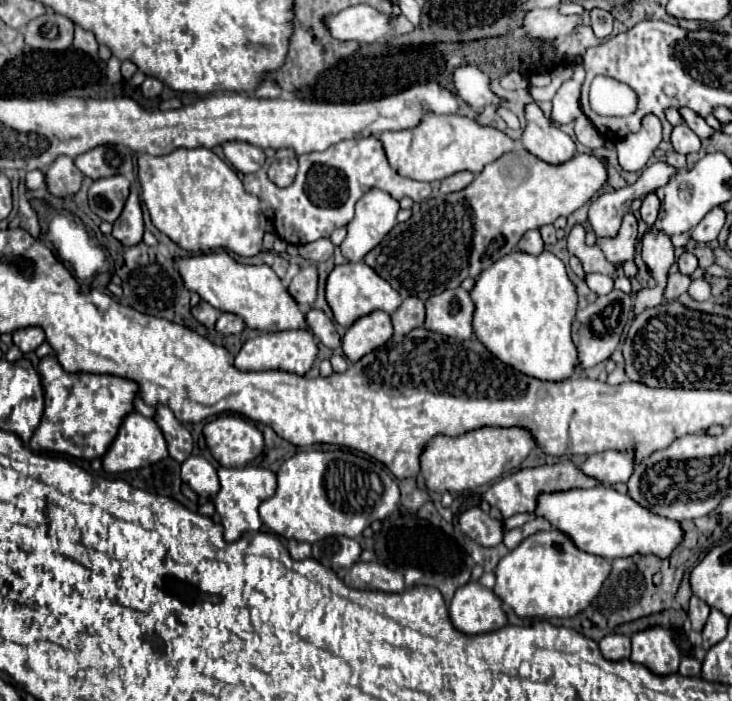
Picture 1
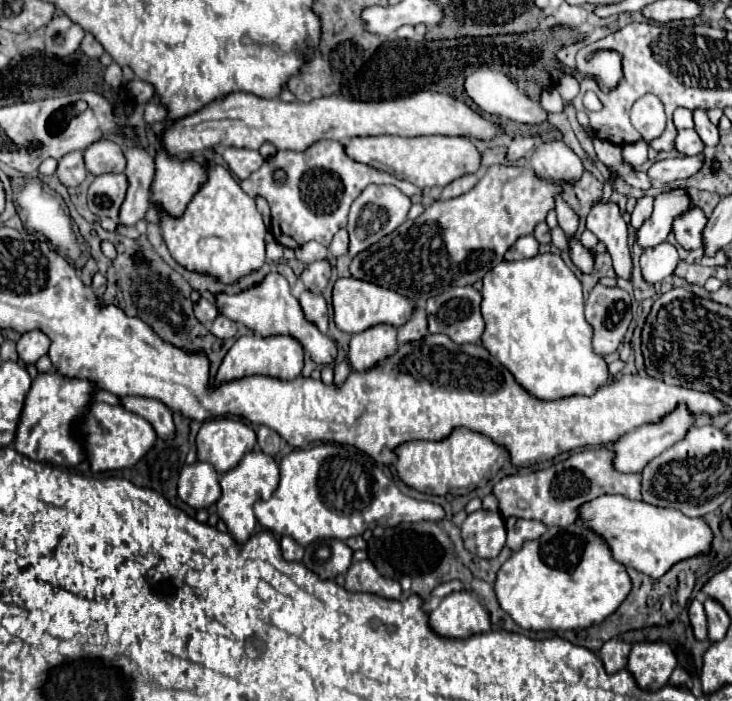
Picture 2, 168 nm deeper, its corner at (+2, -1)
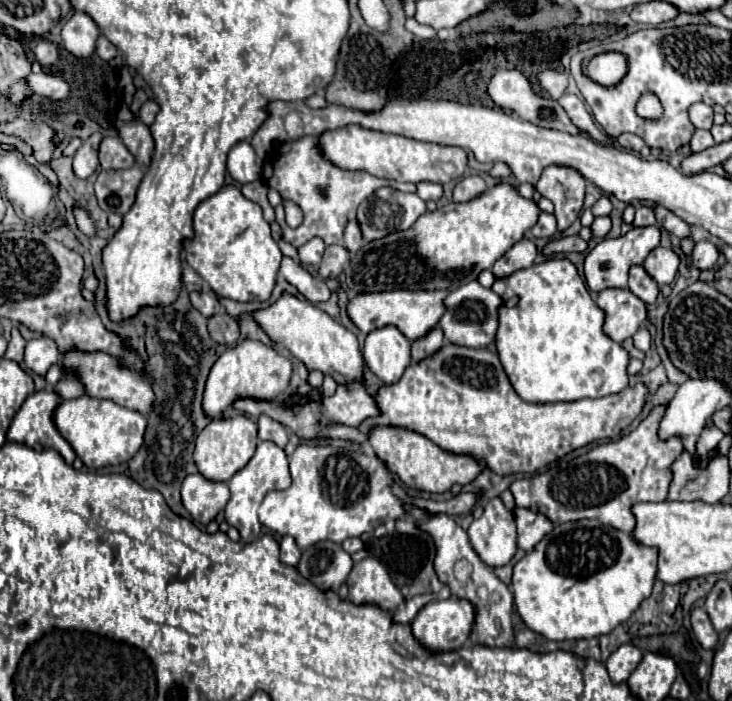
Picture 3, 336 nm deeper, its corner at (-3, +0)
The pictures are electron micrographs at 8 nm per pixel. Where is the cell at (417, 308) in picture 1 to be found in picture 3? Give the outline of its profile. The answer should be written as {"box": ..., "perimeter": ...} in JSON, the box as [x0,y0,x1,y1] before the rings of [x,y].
{"box":[412,327,444,363],"perimeter":[[[438,327],[438,329],[434,329],[434,333],[428,333],[426,337],[412,343],[412,361],[420,363],[420,361],[432,357],[434,353],[440,351],[442,345],[444,345],[444,333]]]}

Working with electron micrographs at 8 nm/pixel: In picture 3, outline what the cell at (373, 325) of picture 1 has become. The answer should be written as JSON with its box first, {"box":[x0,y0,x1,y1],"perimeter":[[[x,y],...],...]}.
{"box":[362,327,410,383],"perimeter":[[[382,327],[366,337],[362,349],[368,369],[384,383],[396,383],[410,365],[410,341],[396,327]]]}

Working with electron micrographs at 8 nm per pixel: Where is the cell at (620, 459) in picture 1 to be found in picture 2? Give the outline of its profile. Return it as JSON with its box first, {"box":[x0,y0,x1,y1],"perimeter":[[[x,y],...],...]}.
{"box":[613,406,695,474],"perimeter":[[[679,406],[677,410],[673,410],[673,414],[669,414],[669,418],[665,418],[665,422],[657,422],[653,426],[639,426],[637,430],[625,434],[625,438],[617,440],[613,444],[613,468],[621,474],[635,474],[641,472],[647,462],[651,462],[657,454],[661,454],[663,450],[667,450],[673,442],[681,440],[685,436],[685,430],[695,422],[695,418],[685,410],[685,406]]]}

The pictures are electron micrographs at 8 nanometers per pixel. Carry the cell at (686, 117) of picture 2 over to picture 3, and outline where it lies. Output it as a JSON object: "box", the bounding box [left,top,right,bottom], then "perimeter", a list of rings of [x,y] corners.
{"box":[690,103,712,129],"perimeter":[[[696,103],[690,107],[690,121],[698,127],[698,129],[710,129],[712,127],[712,107],[704,105],[704,103]]]}

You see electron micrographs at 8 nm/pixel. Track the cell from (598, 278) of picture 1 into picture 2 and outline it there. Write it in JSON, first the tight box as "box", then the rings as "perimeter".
{"box":[569,238,593,274],"perimeter":[[[577,238],[575,240],[569,240],[569,246],[571,246],[571,260],[573,260],[573,264],[583,274],[591,274],[593,272],[593,256],[589,254],[589,250],[583,248]]]}

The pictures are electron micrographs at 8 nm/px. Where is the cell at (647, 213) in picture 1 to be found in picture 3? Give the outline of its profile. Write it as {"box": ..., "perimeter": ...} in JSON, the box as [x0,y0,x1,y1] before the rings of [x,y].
{"box":[634,205,654,227],"perimeter":[[[638,205],[636,209],[636,217],[634,217],[634,227],[648,227],[654,225],[654,211],[646,205]]]}

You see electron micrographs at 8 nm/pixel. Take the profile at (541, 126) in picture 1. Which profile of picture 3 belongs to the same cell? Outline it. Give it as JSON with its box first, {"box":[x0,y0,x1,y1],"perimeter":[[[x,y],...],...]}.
{"box":[536,167,584,233],"perimeter":[[[546,167],[536,183],[536,191],[554,203],[554,217],[557,230],[562,233],[568,229],[580,215],[584,203],[584,177],[578,177],[574,169],[562,167]]]}

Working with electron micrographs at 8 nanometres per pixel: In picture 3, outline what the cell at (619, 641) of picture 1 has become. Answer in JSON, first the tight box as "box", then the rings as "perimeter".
{"box":[606,643,642,683],"perimeter":[[[628,643],[628,645],[622,645],[620,649],[616,649],[608,657],[606,669],[608,669],[614,683],[626,683],[630,673],[638,667],[640,661],[642,661],[642,651]]]}

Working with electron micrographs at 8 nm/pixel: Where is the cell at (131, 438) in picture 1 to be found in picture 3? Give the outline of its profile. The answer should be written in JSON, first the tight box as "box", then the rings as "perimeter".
{"box":[54,395,146,469],"perimeter":[[[82,395],[58,403],[54,411],[54,425],[60,435],[72,445],[76,455],[84,461],[84,465],[100,469],[106,465],[124,463],[134,457],[134,453],[142,447],[142,429],[146,429],[146,417],[142,417],[142,413],[138,411],[120,407],[114,401],[102,401],[90,395]]]}

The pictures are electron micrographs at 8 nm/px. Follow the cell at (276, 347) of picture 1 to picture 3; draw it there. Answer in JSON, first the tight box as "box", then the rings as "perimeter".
{"box":[202,339,292,419],"perimeter":[[[246,339],[240,345],[226,349],[212,365],[202,395],[202,411],[210,419],[218,419],[236,399],[276,401],[290,391],[290,377],[292,377],[292,361],[288,357],[278,355],[276,349],[260,341]]]}

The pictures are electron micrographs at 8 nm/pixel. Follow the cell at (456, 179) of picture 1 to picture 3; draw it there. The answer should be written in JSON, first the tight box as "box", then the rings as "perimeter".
{"box":[454,175,486,203],"perimeter":[[[470,175],[460,179],[460,183],[454,187],[454,201],[456,203],[466,203],[486,191],[486,183],[478,175]]]}

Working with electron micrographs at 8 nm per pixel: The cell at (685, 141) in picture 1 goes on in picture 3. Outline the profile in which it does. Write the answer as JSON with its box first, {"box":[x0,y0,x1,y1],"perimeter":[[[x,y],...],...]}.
{"box":[690,129,714,153],"perimeter":[[[696,129],[696,131],[694,131],[692,141],[690,141],[690,147],[692,147],[694,153],[704,151],[704,149],[708,149],[708,147],[712,147],[712,145],[714,145],[714,139],[712,139],[710,131],[702,131],[702,129]]]}

